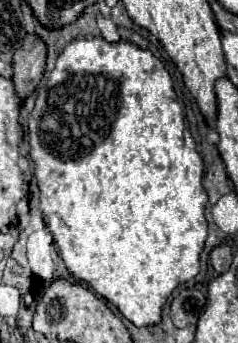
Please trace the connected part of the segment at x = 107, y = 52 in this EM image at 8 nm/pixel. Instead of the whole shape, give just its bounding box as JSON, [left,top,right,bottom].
[29,37,207,327]

